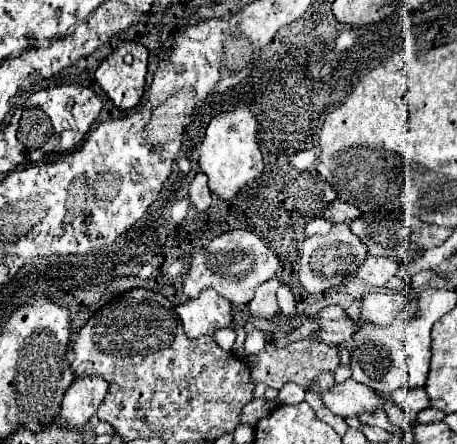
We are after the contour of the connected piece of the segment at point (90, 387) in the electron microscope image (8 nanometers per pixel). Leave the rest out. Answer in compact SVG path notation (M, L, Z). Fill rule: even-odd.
M85 376L81 380L73 380L61 402L61 418L65 418L71 428L85 426L89 418L97 414L97 408L105 400L105 394L107 382L103 378Z

